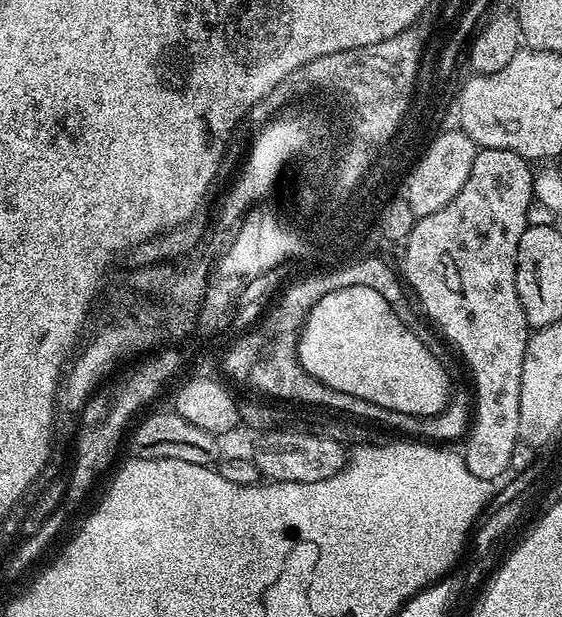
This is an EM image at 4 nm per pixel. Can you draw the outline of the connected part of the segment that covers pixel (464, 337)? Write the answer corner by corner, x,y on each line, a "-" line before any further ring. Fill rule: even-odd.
480,149
466,183
462,183
462,191
453,192
452,201
442,211
419,218
402,245
402,277
407,288
414,297
416,292
418,305
420,300
425,315
444,332
445,339
460,352
472,372
472,381
476,384
474,420
466,434
468,446
462,449
462,456
471,473
490,482
509,472
510,451
520,441
518,399
522,399
522,359
526,355
530,328
515,287
515,259
522,233
529,226
527,209
534,200
533,180
534,169
528,158
505,149

